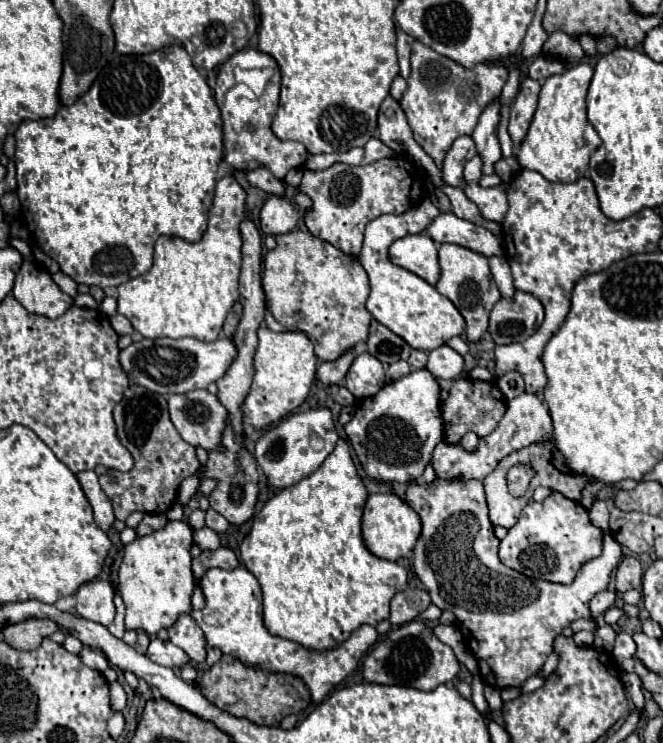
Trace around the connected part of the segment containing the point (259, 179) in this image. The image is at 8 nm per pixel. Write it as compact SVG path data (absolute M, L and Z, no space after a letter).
M259 166L257 170L243 170L245 172L245 178L249 180L251 186L257 186L265 192L271 192L271 194L283 194L285 192L285 186L281 180L273 178L273 174L269 174L269 170L265 170L263 166Z

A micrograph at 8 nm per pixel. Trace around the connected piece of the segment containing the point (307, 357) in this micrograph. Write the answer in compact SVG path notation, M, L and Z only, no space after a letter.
M267 326L259 328L259 346L253 356L253 384L243 400L243 422L255 430L265 430L271 424L279 422L301 406L309 394L309 388L315 380L317 356L313 344L303 332L273 332Z

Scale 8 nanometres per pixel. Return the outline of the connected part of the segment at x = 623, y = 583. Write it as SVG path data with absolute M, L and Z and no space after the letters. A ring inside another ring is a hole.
M625 556L617 568L617 574L615 574L615 588L617 592L627 592L631 588L641 588L641 576L643 576L643 570L641 570L641 564L637 558L631 558L631 556Z

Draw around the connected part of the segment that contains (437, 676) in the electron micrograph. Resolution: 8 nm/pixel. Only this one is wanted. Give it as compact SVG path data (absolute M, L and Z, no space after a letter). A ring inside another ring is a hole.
M413 620L391 630L381 642L373 646L363 662L363 676L367 682L375 684L399 684L411 686L417 690L433 690L439 684L451 682L459 672L459 662L453 650L443 644L435 634L433 628L421 620Z

